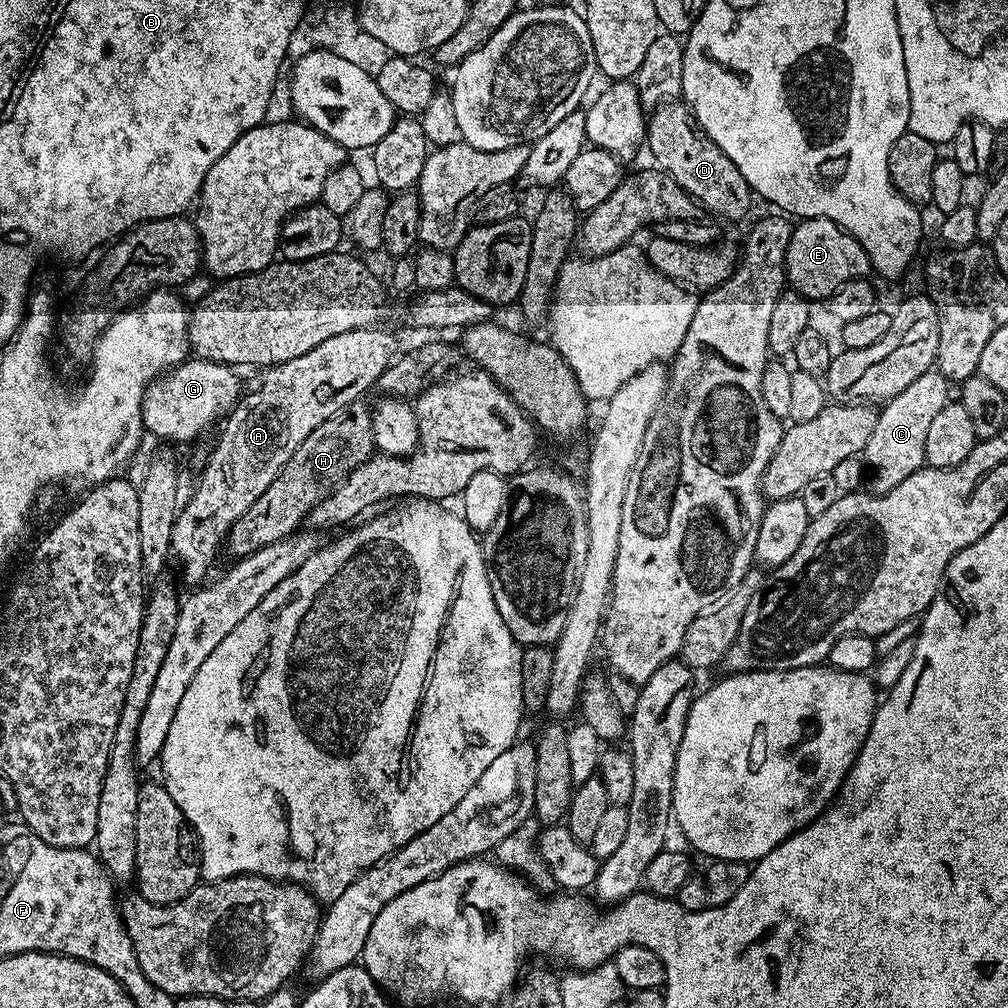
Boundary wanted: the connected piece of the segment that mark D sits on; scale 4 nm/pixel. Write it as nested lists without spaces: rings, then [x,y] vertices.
[[[683,102],[663,103],[647,117],[646,148],[652,151],[656,159],[655,167],[662,172],[668,172],[676,177],[696,201],[701,209],[713,212],[724,220],[740,220],[752,208],[754,193],[749,188],[746,178],[718,150],[718,146],[705,134],[696,123],[691,108]]]

